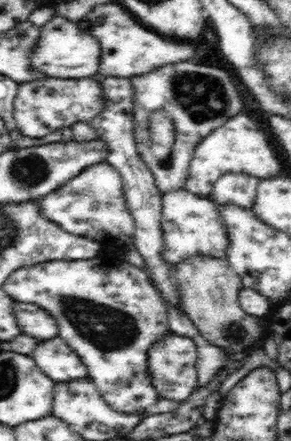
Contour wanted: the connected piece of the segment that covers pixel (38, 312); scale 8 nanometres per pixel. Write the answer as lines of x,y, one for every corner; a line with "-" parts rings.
16,303
16,317
22,334
32,336
38,341
59,336
59,327
55,317
38,304

